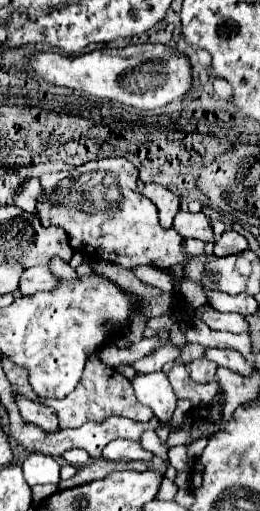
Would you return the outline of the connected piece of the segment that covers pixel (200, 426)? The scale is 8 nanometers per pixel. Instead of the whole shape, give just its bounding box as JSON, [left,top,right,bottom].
[167,392,221,446]

